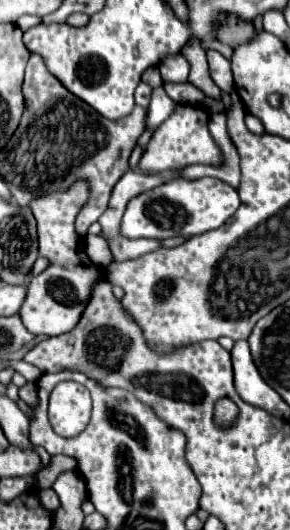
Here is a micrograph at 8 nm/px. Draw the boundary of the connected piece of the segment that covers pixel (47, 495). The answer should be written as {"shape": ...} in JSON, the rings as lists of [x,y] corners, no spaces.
{"shape":[[[52,488],[40,490],[40,492],[38,492],[38,498],[40,498],[40,502],[42,502],[48,510],[56,510],[56,508],[60,506],[60,500],[58,500],[58,496],[56,496],[56,492],[54,492]]]}

